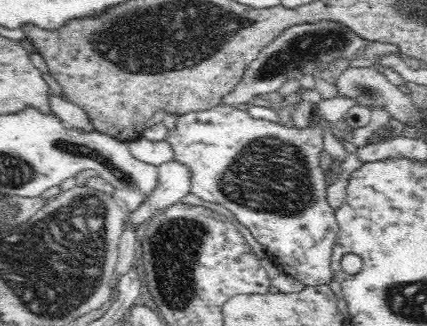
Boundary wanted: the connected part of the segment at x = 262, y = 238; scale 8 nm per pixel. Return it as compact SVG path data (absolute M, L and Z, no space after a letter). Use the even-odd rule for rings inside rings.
M221 104L213 109L207 109L207 111L191 111L191 113L183 113L183 115L177 115L175 119L175 129L167 129L167 144L171 146L173 150L173 160L179 164L183 164L187 170L189 170L189 193L201 197L209 203L216 203L223 205L225 209L228 209L235 217L235 222L242 227L248 237L254 243L255 247L260 249L261 252L268 256L281 270L286 274L294 277L306 283L307 285L330 285L332 286L331 277L334 275L334 271L331 268L331 256L334 245L335 237L341 235L337 225L334 225L333 221L333 208L329 205L326 199L326 190L328 183L326 182L325 170L320 166L320 152L324 150L324 133L321 127L317 124L313 126L313 129L299 129L287 127L278 124L276 120L261 120L251 117L246 111L245 107L232 106L230 104Z

